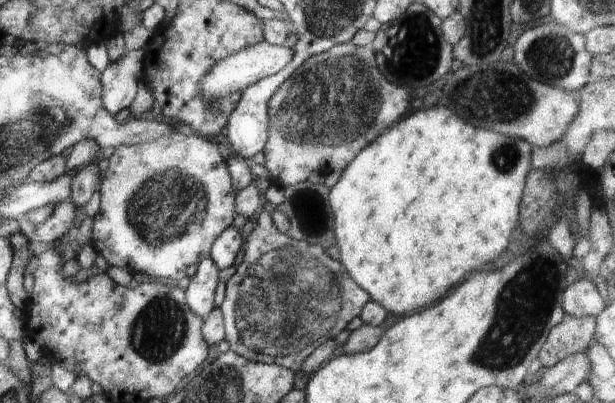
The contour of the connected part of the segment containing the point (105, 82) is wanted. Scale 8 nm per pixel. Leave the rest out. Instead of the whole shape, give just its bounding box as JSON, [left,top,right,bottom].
[100,49,145,116]

